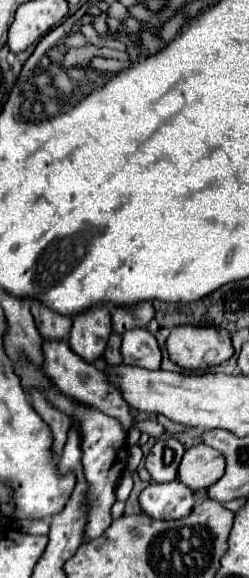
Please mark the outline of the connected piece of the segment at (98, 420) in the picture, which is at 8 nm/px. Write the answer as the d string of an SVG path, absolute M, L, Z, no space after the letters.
M52 390L52 394L48 394L50 402L54 406L58 406L62 412L66 412L70 418L74 416L74 420L78 422L78 428L80 428L80 434L82 434L82 464L84 464L84 474L86 474L86 480L90 484L88 488L88 498L90 498L90 504L92 504L92 512L88 516L88 524L86 524L86 534L84 534L84 540L90 540L90 538L98 538L102 536L102 532L110 526L112 522L112 516L110 516L110 508L112 504L116 502L116 496L114 496L114 490L116 490L116 482L118 478L122 476L124 468L126 468L126 462L128 462L128 444L126 444L126 432L122 430L120 422L98 412L98 410L92 410L88 406L80 406L80 404L74 404L70 398L66 398L64 394L60 394L58 390Z

